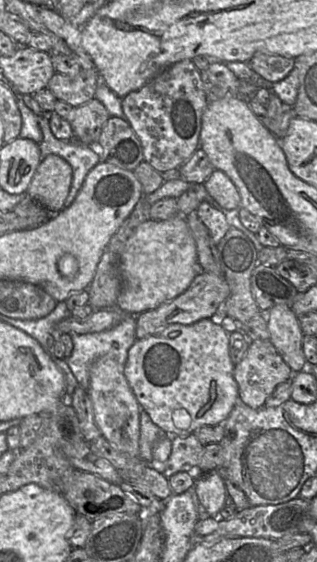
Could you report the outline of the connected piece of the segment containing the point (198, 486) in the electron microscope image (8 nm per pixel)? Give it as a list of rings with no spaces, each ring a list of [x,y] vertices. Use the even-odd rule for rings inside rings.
[[[218,470],[199,474],[195,479],[194,486],[202,516],[215,517],[227,504],[228,494],[225,480]]]

